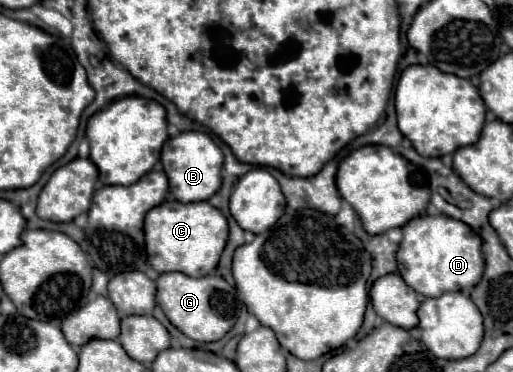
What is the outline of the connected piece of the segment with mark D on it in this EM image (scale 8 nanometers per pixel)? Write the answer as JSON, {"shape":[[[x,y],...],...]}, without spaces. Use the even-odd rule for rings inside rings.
{"shape":[[[418,216],[402,226],[404,238],[398,248],[398,272],[404,282],[426,298],[442,296],[448,290],[466,292],[474,288],[484,274],[482,238],[460,220],[450,216]]]}

